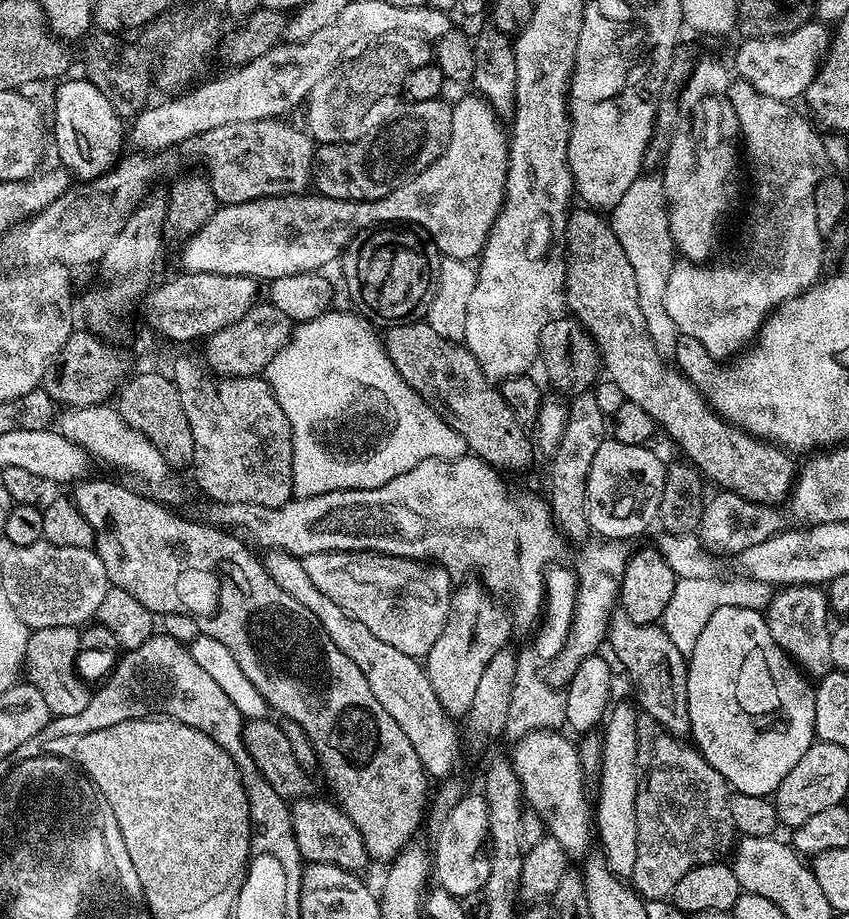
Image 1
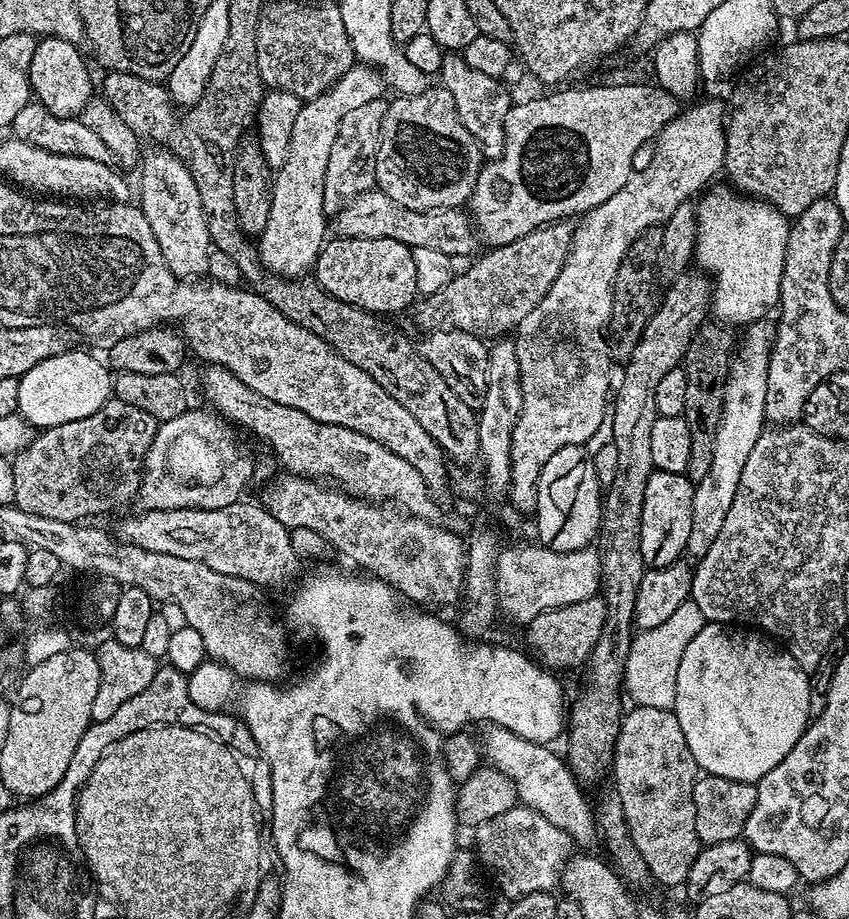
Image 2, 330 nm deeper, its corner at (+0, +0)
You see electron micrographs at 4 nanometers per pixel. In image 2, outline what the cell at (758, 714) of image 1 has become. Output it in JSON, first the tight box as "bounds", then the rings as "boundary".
{"bounds":[676,622,812,784],"boundary":[[[705,622],[694,634],[690,646],[678,662],[676,707],[678,726],[686,734],[686,746],[694,754],[697,769],[710,776],[756,784],[794,750],[798,738],[807,730],[812,708],[812,684],[809,673],[794,662],[790,653],[767,635],[744,626]]]}

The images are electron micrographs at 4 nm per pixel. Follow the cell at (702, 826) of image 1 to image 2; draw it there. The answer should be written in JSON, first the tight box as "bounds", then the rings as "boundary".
{"bounds":[610,704,702,888],"boundary":[[[641,704],[629,709],[620,722],[610,780],[616,783],[614,791],[622,802],[630,838],[646,862],[649,877],[668,888],[683,885],[702,847],[694,830],[696,759],[686,746],[686,734],[682,734],[673,709],[657,710]]]}

